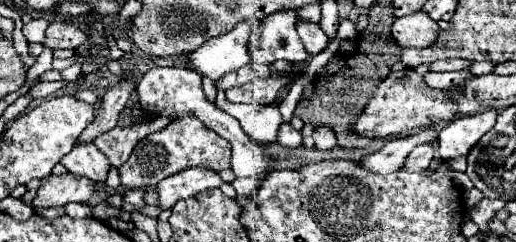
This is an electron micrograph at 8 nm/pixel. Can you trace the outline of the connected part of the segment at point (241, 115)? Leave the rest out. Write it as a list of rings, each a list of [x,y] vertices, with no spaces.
[[[219,90],[217,96],[217,104],[221,106],[221,110],[225,110],[227,114],[231,114],[239,126],[243,128],[243,132],[259,146],[269,146],[277,142],[277,130],[281,126],[281,114],[279,114],[279,106],[271,104],[271,106],[243,106],[243,104],[231,104],[223,98],[223,92]]]

